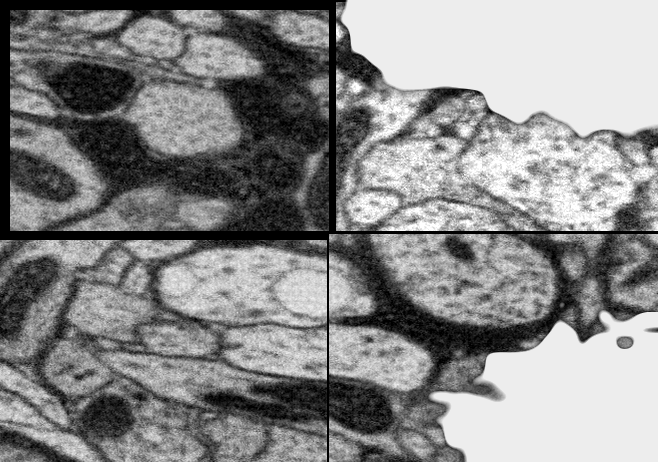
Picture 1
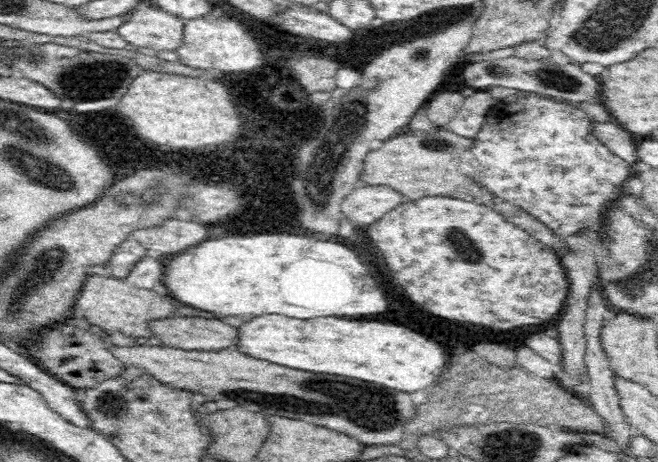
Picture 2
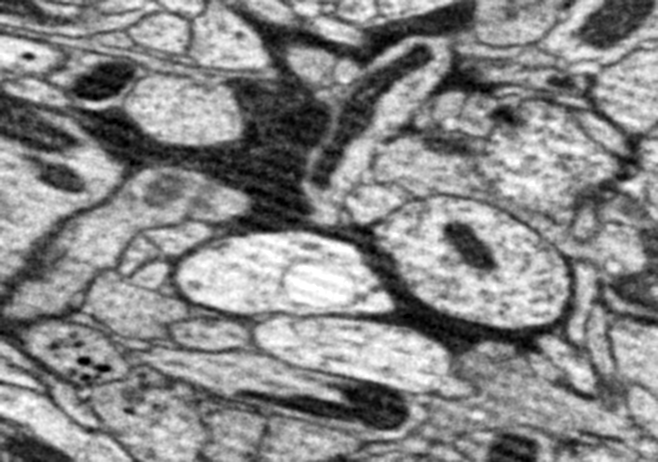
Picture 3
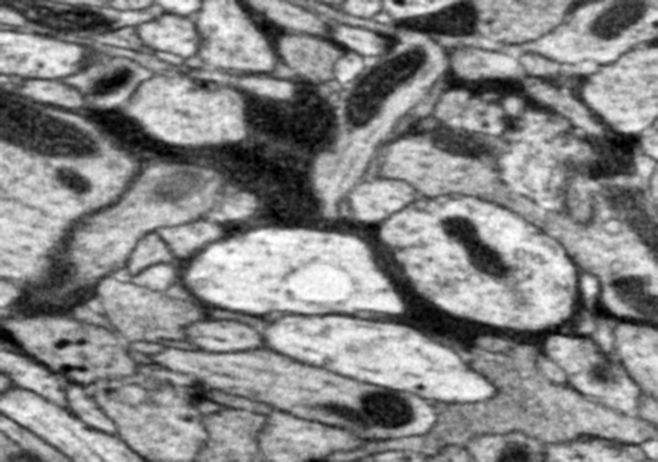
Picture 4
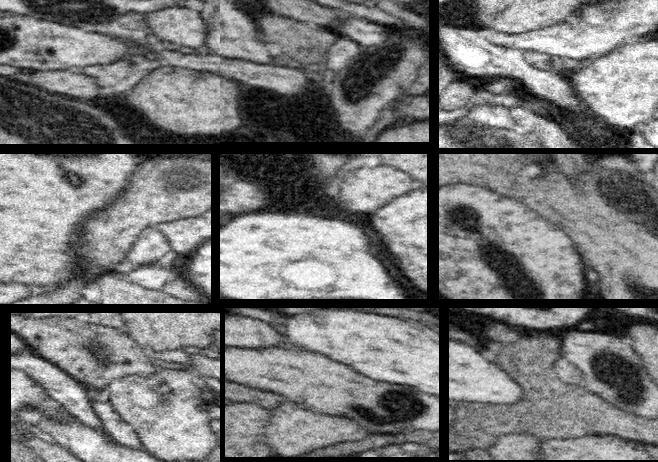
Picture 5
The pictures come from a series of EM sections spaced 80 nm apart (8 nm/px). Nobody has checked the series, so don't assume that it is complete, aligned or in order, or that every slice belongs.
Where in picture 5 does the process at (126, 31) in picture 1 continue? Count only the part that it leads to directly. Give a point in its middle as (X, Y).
(179, 25)

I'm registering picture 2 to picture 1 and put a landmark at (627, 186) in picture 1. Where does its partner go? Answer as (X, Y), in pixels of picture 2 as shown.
(620, 185)

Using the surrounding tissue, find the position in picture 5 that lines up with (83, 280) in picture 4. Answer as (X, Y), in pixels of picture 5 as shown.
(74, 276)

